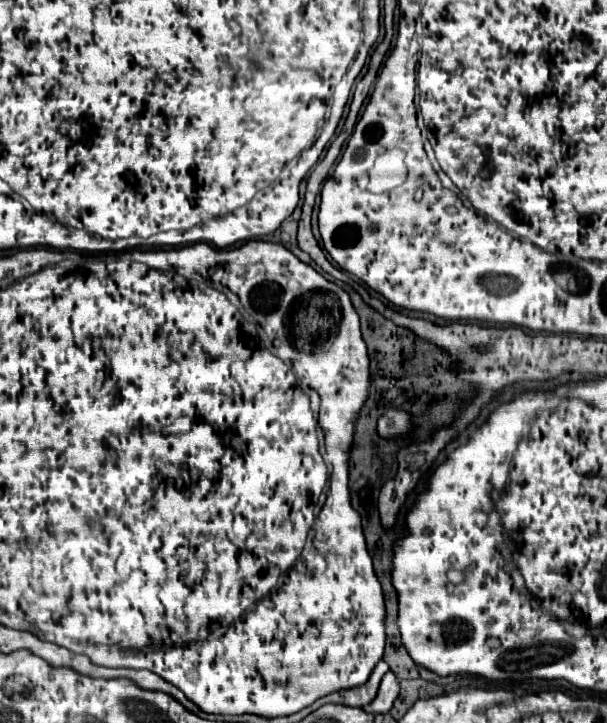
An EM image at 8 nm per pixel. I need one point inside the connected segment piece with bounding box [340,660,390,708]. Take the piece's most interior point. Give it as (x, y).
(364, 694)

